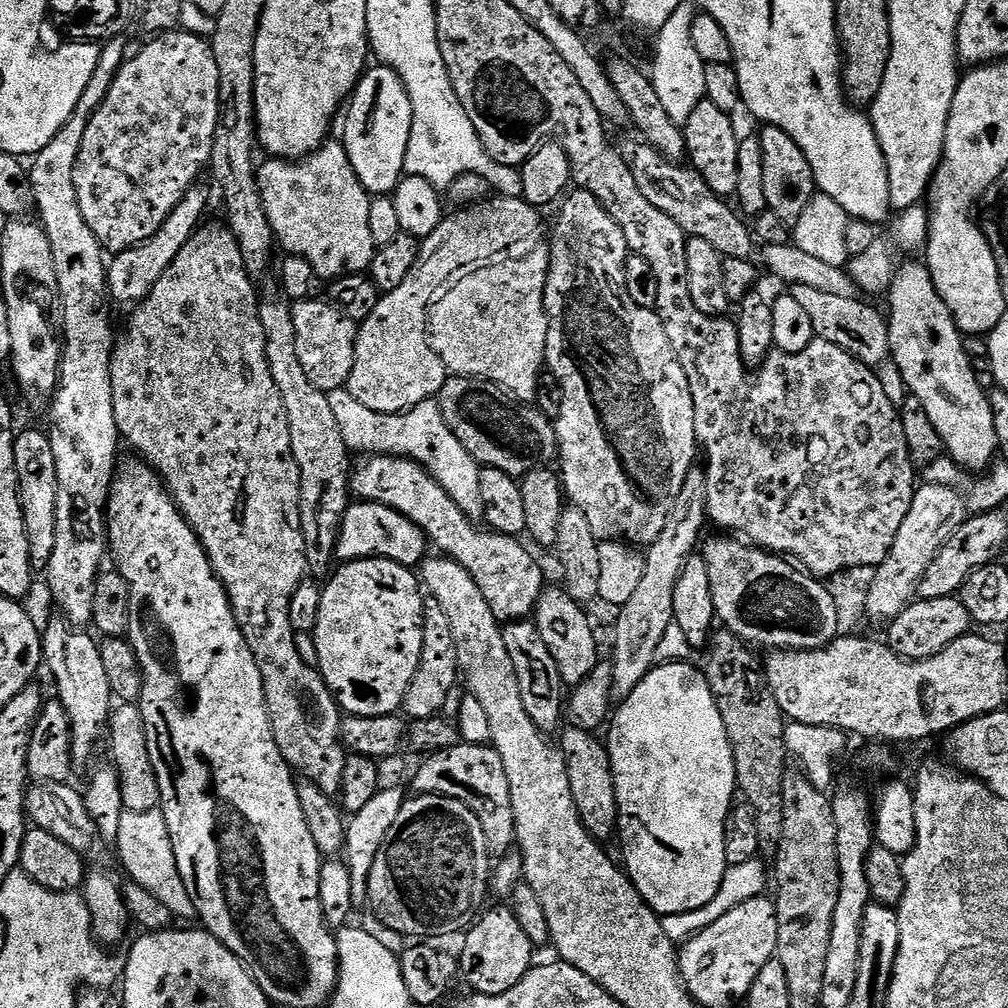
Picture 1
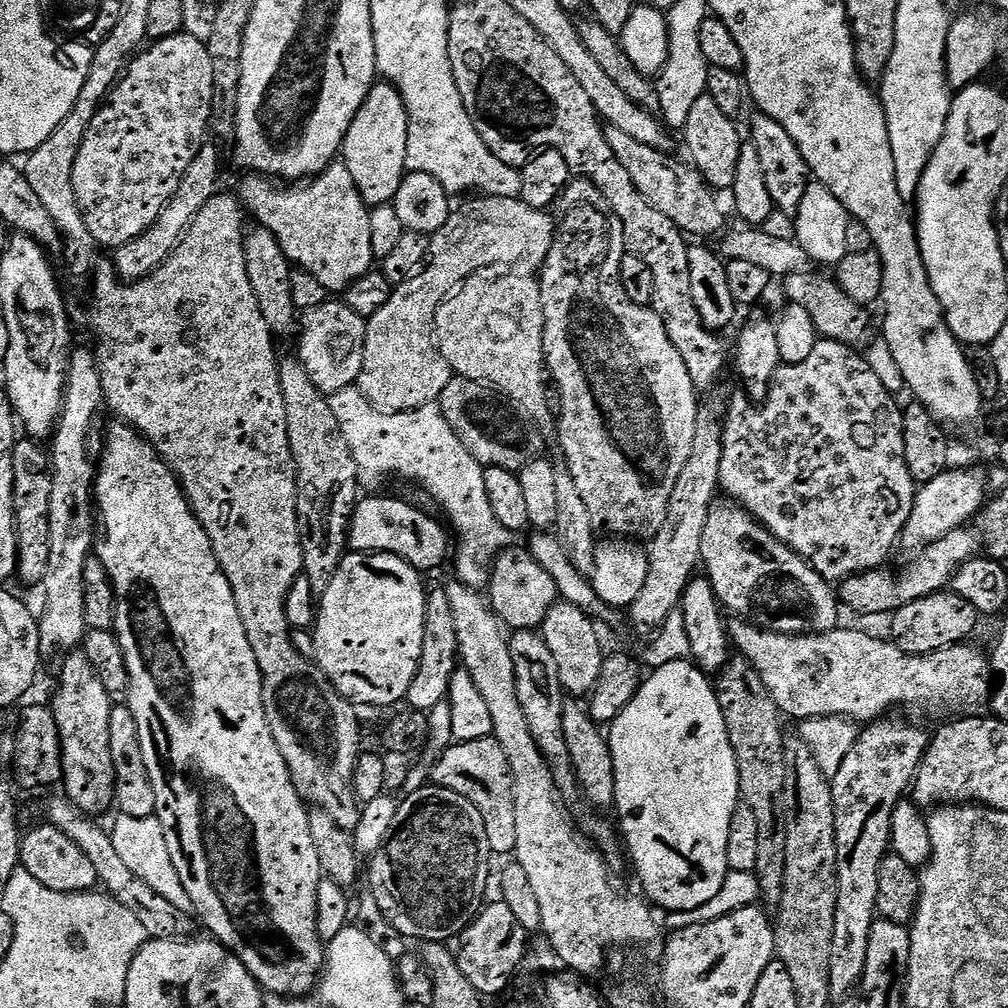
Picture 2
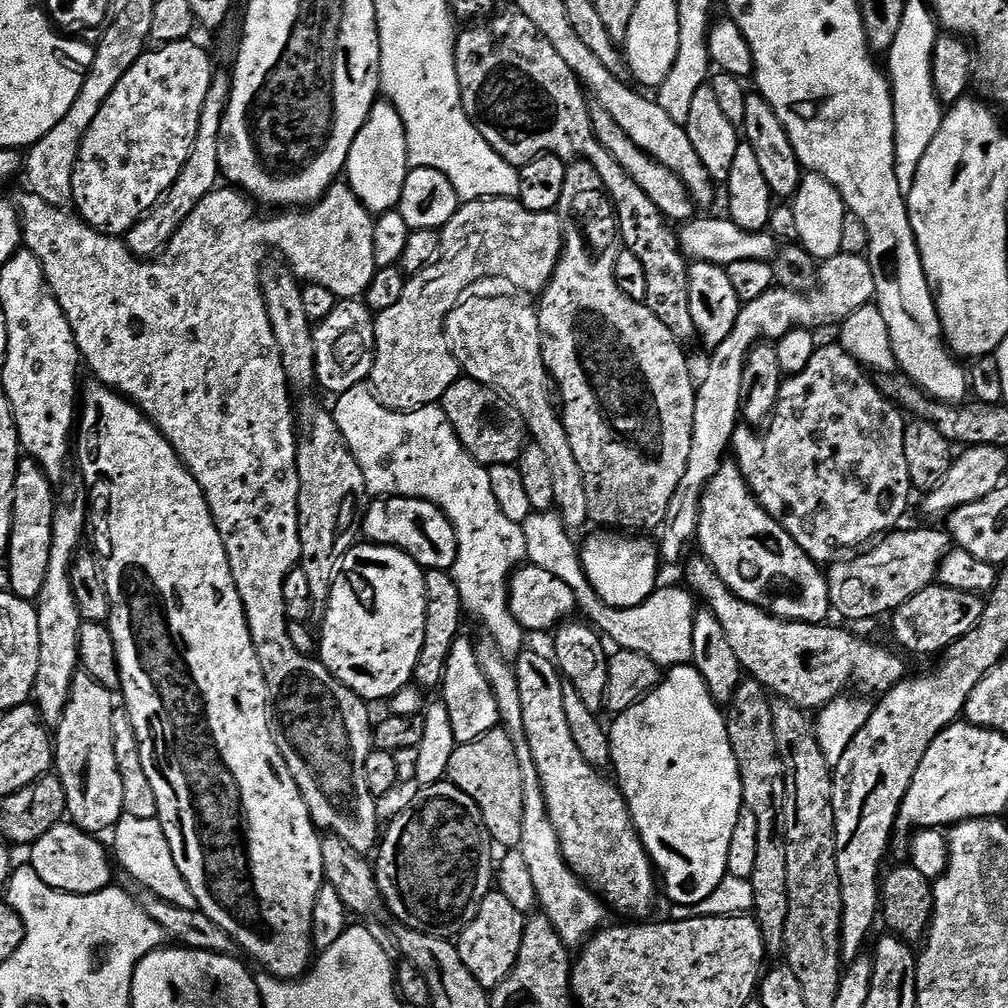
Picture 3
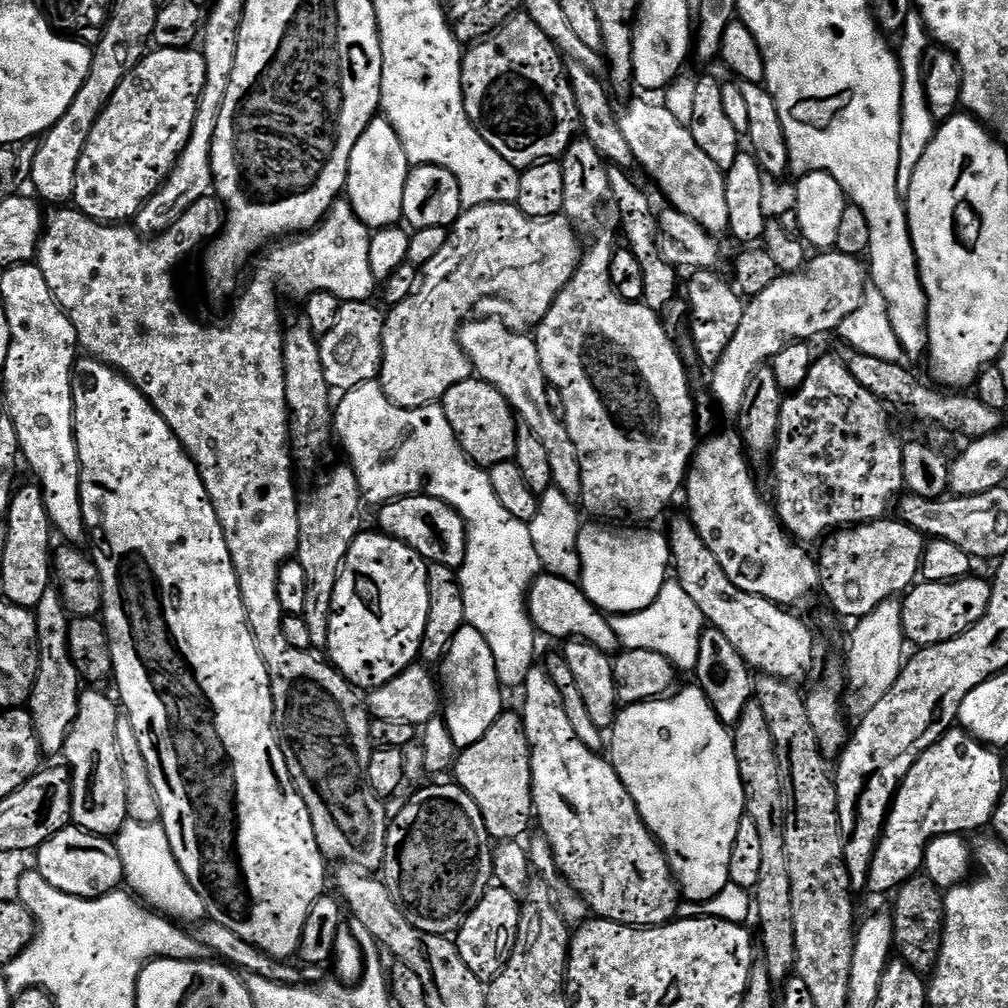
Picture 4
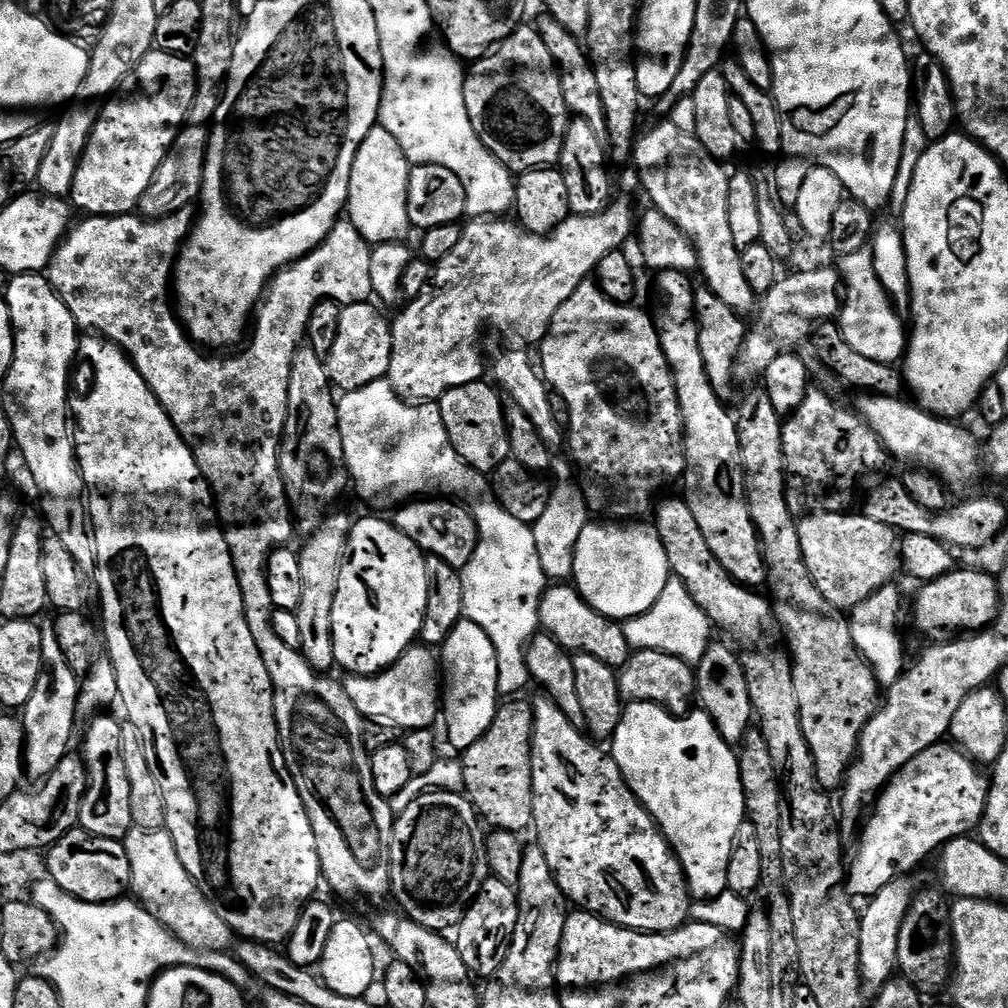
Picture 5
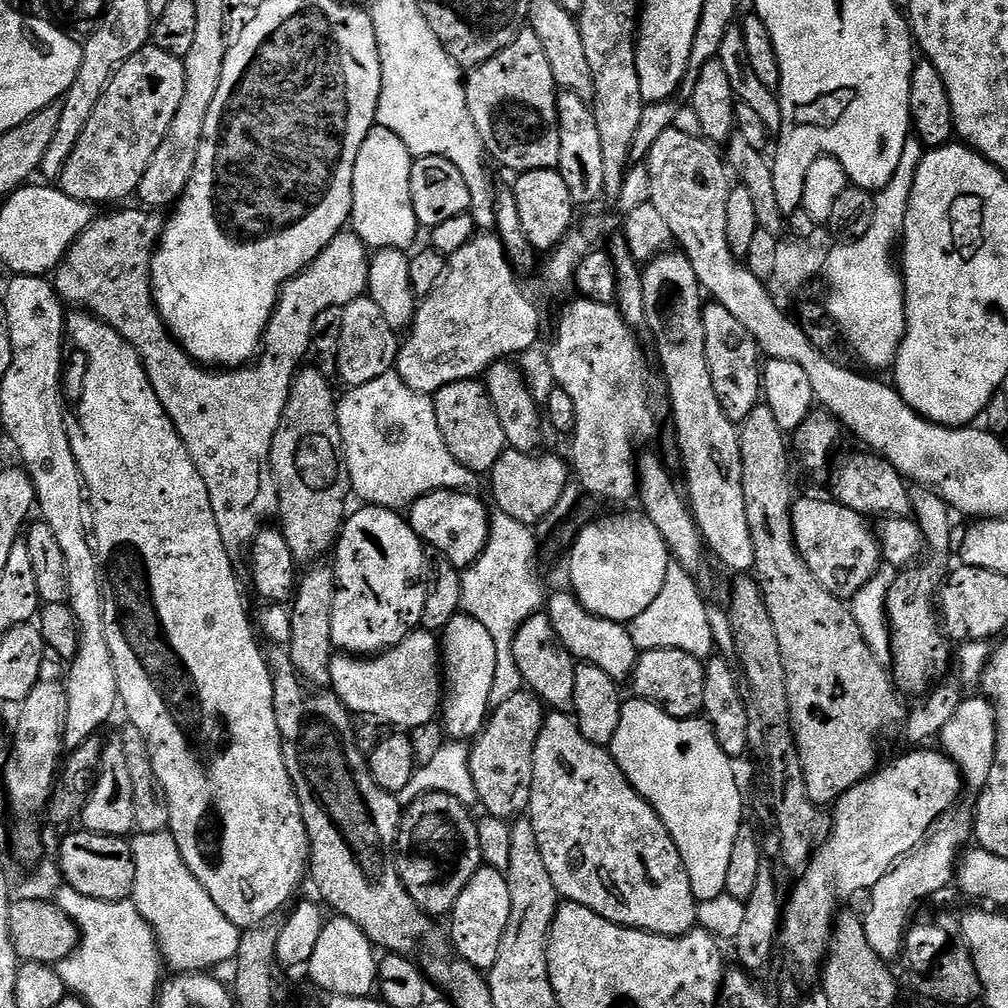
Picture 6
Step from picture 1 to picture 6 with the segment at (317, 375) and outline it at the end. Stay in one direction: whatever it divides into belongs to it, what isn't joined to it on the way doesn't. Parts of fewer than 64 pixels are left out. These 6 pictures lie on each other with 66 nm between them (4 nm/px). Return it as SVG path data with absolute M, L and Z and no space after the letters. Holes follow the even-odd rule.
M367 295L345 304L343 310L342 342L338 346L336 371L339 379L344 379L348 388L357 388L366 382L374 382L374 378L382 378L382 374L395 369L398 332L390 326L390 322L386 322L386 314L382 314L378 302L374 302Z

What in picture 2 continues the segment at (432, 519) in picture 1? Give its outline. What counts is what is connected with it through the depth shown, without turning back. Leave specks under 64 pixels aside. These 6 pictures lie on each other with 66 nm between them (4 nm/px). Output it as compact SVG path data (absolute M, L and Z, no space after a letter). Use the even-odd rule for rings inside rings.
M513 546L496 557L496 563L490 569L486 596L501 625L517 632L539 629L546 614L558 603L554 578L538 566L531 551L524 549L523 552L519 546Z

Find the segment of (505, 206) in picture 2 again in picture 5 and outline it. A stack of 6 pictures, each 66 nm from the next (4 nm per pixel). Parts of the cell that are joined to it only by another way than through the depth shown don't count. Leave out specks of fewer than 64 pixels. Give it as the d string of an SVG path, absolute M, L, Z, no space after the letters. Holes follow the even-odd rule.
M619 198L613 199L603 212L594 214L593 216L578 216L569 214L560 225L552 232L547 232L545 236L533 236L519 223L513 222L508 218L476 218L472 224L464 224L460 237L458 238L458 246L454 246L454 250L450 250L450 254L446 254L446 258L442 258L435 265L432 273L432 283L428 285L428 289L422 295L415 297L404 308L404 313L397 320L391 321L392 326L392 353L390 354L390 370L386 377L392 384L392 389L400 395L401 400L409 402L436 402L439 401L442 394L446 394L452 388L458 386L466 386L472 384L475 380L481 379L486 372L486 364L484 368L484 356L480 353L480 331L484 327L497 328L500 332L513 332L520 340L529 340L532 346L539 345L543 340L550 322L554 318L554 314L558 314L558 306L562 306L562 302L566 302L566 298L570 298L570 294L574 294L574 290L578 290L578 286L582 286L595 273L596 267L602 262L602 258L606 258L606 254L623 249L624 243L628 240L628 235L634 232L634 216L632 220L632 208L624 200Z

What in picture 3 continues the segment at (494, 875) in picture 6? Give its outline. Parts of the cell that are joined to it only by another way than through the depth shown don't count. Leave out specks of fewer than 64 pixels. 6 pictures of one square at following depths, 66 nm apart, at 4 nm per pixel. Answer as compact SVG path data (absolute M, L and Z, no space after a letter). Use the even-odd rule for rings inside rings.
M493 890L482 902L478 914L460 933L458 947L462 962L466 962L466 970L478 978L485 990L497 988L514 970L525 923L525 913L514 910L514 905L501 892Z

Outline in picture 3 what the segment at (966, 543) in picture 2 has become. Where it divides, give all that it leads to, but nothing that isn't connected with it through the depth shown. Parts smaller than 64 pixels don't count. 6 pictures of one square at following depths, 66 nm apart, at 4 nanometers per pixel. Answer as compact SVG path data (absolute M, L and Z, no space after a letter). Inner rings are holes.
M912 528L909 532L893 530L877 539L865 556L849 564L836 562L827 569L828 597L835 615L848 620L872 620L875 616L887 617L901 608L914 594L937 583L936 575L946 554L954 545L947 531L936 528Z

